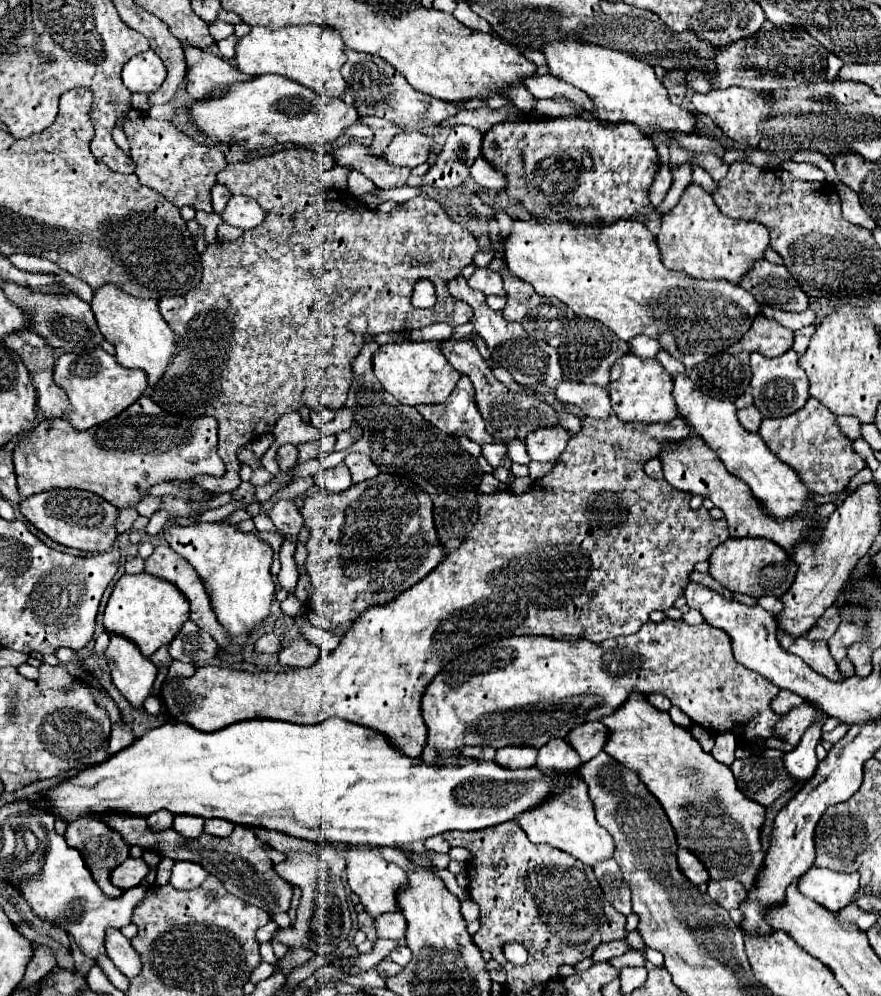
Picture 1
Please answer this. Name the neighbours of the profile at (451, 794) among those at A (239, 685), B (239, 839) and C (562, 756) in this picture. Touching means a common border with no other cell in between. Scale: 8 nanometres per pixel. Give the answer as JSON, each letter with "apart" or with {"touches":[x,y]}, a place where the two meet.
{"A":{"touches":[302,724]},"B":{"touches":[123,814]},"C":{"touches":[546,770]}}

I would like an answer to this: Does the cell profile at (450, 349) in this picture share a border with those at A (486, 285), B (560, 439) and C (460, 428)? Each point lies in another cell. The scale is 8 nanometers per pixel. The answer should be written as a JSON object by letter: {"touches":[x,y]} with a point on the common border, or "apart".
{"A":"apart","B":{"touches":[540,427]},"C":{"touches":[475,399]}}

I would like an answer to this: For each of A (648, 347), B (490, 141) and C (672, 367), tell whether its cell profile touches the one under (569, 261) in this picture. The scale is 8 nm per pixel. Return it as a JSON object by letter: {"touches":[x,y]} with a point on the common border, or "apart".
{"A":{"touches":[650,337]},"B":{"touches":[582,225]},"C":{"touches":[675,359]}}

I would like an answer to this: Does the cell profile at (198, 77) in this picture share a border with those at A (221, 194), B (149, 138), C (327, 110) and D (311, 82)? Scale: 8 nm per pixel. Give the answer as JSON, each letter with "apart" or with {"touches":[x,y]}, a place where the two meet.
{"A":"apart","B":"apart","C":{"touches":[223,88]},"D":{"touches":[240,70]}}

